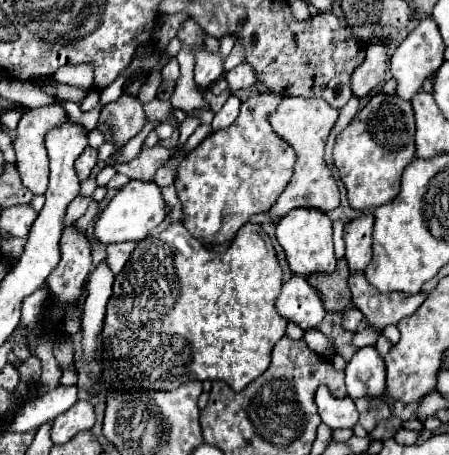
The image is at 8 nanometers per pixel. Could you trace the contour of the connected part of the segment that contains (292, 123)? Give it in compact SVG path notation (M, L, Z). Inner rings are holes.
M284 97L278 105L276 113L270 117L274 131L286 139L298 153L298 163L294 167L294 177L284 193L278 197L276 205L270 209L272 215L284 217L290 209L296 207L314 207L320 211L330 211L338 207L338 185L334 179L332 169L324 161L326 139L338 119L338 109L330 107L326 101L320 99L306 99L306 97Z

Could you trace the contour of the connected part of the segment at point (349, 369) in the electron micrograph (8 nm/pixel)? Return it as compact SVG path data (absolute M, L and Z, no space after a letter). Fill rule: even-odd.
M372 345L358 349L346 365L344 373L350 399L380 397L386 391L384 359Z

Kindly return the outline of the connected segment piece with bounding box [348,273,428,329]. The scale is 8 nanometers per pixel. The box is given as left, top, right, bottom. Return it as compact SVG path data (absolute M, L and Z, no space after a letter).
M364 273L350 275L348 279L354 305L366 315L368 325L374 329L384 329L386 325L396 325L400 319L412 315L428 297L420 291L416 295L406 293L378 293L364 279Z

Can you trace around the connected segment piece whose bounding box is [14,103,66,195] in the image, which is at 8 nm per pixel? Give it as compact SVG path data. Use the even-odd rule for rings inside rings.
M52 103L48 107L38 107L38 109L26 109L22 113L22 119L18 123L16 129L16 139L14 139L14 151L16 151L16 169L20 173L22 183L34 191L36 195L42 195L46 191L48 185L48 157L46 157L46 149L44 149L44 141L42 137L46 135L46 129L58 125L58 121L62 121L62 117L66 117L66 111L62 109L60 103Z

